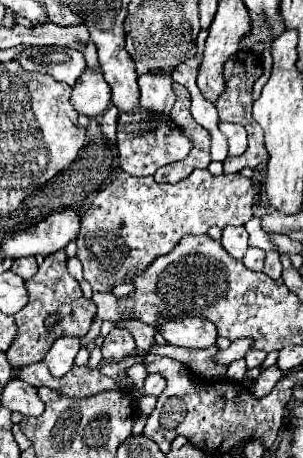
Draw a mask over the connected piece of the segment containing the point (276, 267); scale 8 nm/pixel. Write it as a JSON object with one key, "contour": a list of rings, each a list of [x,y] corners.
{"contour":[[[267,252],[267,256],[265,256],[265,274],[269,274],[273,280],[277,280],[279,276],[281,276],[281,270],[283,270],[283,266],[281,266],[281,254],[279,252]]]}

